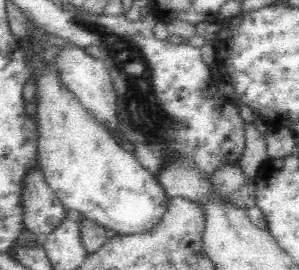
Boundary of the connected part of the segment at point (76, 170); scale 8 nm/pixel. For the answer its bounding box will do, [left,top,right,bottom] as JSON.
[18,16,167,235]

